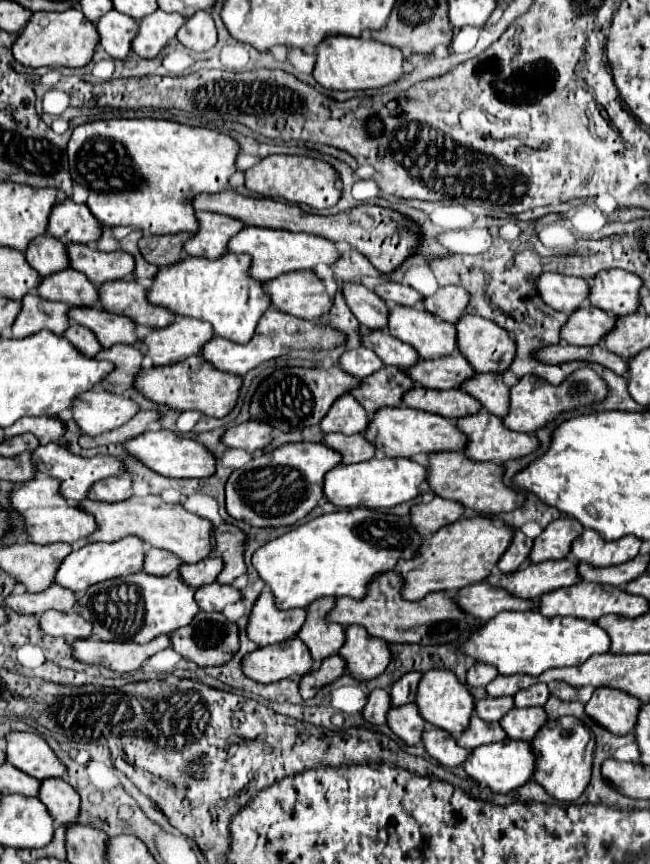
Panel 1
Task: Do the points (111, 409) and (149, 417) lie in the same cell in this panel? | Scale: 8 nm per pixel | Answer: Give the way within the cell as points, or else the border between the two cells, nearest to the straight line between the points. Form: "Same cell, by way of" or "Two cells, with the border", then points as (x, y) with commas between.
Two cells, with the border (83, 435), (96, 437), (114, 430), (114, 428), (119, 428), (122, 424), (128, 422), (139, 410)

